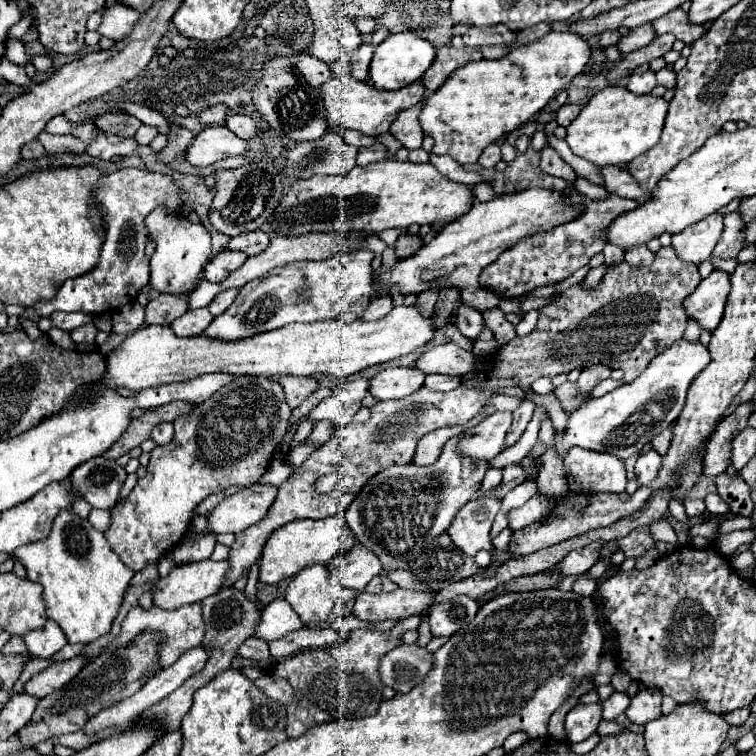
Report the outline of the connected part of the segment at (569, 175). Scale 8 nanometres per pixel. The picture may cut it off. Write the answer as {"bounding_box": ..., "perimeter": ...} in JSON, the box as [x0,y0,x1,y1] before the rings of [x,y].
{"bounding_box":[540,147,576,183],"perimeter":[[[546,147],[542,151],[542,161],[540,161],[540,169],[548,175],[554,175],[554,177],[562,177],[564,181],[572,183],[576,179],[576,173],[574,169],[564,161],[560,159],[560,155],[552,149],[552,147]]]}

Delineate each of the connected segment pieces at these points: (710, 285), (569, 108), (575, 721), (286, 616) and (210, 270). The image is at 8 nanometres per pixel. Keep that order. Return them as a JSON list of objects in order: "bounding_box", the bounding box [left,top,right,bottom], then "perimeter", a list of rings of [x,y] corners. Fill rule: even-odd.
[{"bounding_box":[684,269,730,329],"perimeter":[[[714,269],[710,277],[702,279],[692,295],[684,299],[686,313],[704,329],[716,329],[724,313],[724,305],[730,293],[730,273]]]},{"bounding_box":[556,103,580,127],"perimeter":[[[566,103],[566,105],[562,105],[562,107],[558,109],[558,113],[556,113],[556,123],[562,125],[562,127],[568,127],[568,125],[578,117],[578,113],[580,113],[580,105],[578,105],[578,103]]]},{"bounding_box":[566,703,602,743],"perimeter":[[[578,703],[566,715],[568,741],[570,743],[586,741],[590,735],[596,733],[600,721],[602,721],[602,707],[598,703],[592,703],[592,705]]]},{"bounding_box":[256,599,300,641],"perimeter":[[[276,599],[264,607],[256,637],[262,637],[264,641],[274,641],[300,627],[300,619],[292,611],[292,607],[284,599]]]},{"bounding_box":[204,251,248,281],"perimeter":[[[220,251],[216,257],[210,259],[210,263],[204,269],[204,277],[208,281],[222,281],[228,273],[232,273],[232,269],[238,269],[248,257],[244,257],[244,253],[240,251]]]}]

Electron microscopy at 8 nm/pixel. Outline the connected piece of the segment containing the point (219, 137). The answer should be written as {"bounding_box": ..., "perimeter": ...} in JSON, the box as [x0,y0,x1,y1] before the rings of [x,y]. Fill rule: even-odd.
{"bounding_box":[186,127,248,167],"perimeter":[[[206,127],[198,137],[194,137],[194,143],[186,151],[186,159],[192,165],[206,167],[220,159],[244,155],[248,151],[248,141],[236,137],[228,127]]]}

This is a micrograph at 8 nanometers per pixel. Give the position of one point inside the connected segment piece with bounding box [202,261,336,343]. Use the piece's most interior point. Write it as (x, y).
(281, 297)

